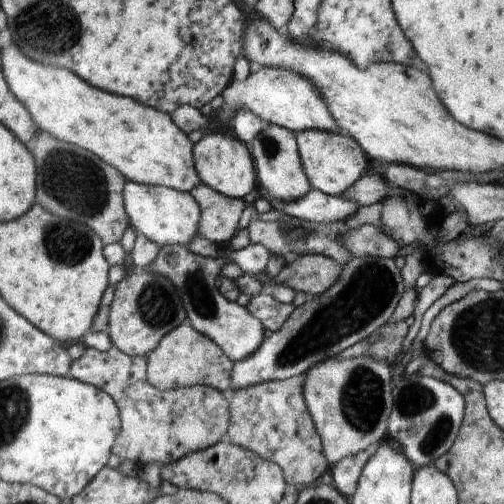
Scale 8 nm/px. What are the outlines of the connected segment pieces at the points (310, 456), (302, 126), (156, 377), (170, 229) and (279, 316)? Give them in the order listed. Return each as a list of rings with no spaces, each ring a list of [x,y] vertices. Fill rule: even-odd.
[[[308,374],[287,379],[266,381],[234,391],[228,402],[228,432],[225,439],[236,446],[251,450],[264,460],[282,468],[287,485],[299,489],[317,484],[330,468],[315,424],[304,400],[304,380]]]
[[[263,67],[258,72],[252,72],[243,82],[231,81],[221,92],[222,102],[218,111],[213,112],[210,118],[213,120],[211,127],[225,129],[229,127],[231,119],[238,110],[248,108],[264,122],[278,125],[293,133],[302,132],[306,129],[325,130],[340,133],[336,120],[332,118],[328,104],[320,96],[318,88],[304,76],[300,76],[294,70],[278,67]]]
[[[186,321],[160,339],[160,344],[147,355],[148,378],[158,390],[200,385],[221,392],[232,388],[234,362],[208,336],[192,328]]]
[[[127,180],[124,196],[130,224],[133,224],[137,234],[144,234],[148,240],[152,240],[160,246],[180,245],[187,247],[198,236],[200,206],[192,194],[168,187],[143,185]]]
[[[257,294],[253,296],[246,306],[254,318],[262,322],[266,330],[280,330],[280,327],[290,318],[294,312],[294,304],[278,302],[276,298],[266,294]]]

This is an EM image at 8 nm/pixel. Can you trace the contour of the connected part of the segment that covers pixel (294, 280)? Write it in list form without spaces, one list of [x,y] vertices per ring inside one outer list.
[[[304,254],[294,262],[286,263],[274,282],[315,297],[326,292],[340,278],[344,265],[327,256]]]

